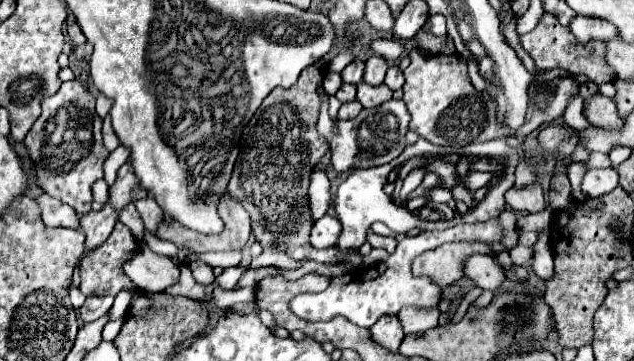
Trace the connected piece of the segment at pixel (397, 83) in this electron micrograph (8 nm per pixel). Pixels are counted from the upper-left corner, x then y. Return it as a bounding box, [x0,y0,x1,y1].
[385,65,405,91]

